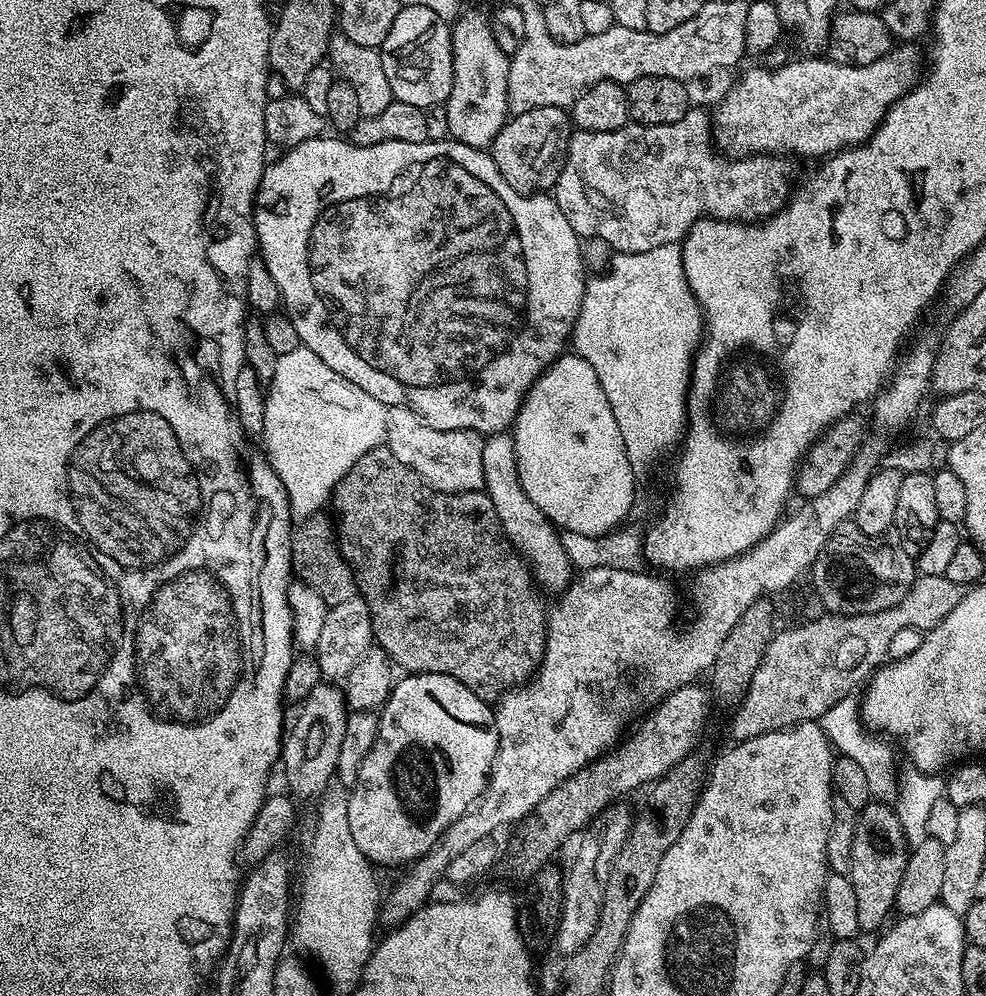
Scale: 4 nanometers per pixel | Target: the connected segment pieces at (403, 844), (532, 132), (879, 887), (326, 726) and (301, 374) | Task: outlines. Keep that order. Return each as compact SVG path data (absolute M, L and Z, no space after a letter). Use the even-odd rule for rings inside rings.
M408 674L405 680L395 681L392 693L388 701L383 704L379 713L379 728L373 748L366 754L365 760L361 762L355 787L351 789L349 798L349 822L350 831L357 843L358 850L373 865L378 864L400 864L403 860L415 861L421 856L428 855L441 843L442 837L447 833L448 827L460 816L463 816L476 801L484 795L488 787L488 777L492 775L492 764L496 760L496 747L498 746L498 734L496 733L496 718L493 709L485 701L480 700L466 686L462 686L454 678L442 674Z
M542 106L517 112L505 119L504 125L490 145L490 155L498 174L525 194L540 194L555 185L558 161L565 151L570 135L570 116L563 108Z
M870 802L859 809L852 865L846 874L854 886L854 898L858 900L858 926L864 934L879 933L885 927L884 919L893 915L898 886L902 882L902 870L908 861L909 849L904 848L906 837L896 817L896 809L891 803L884 803L888 802Z
M320 682L299 705L298 710L300 713L296 721L293 724L291 721L282 740L282 768L284 764L284 776L288 779L287 791L292 794L296 792L302 799L311 801L336 776L336 763L350 709L343 691L335 683Z
M302 346L298 350L290 350L290 354L277 356L274 378L266 388L262 439L264 439L264 448L268 451L266 459L272 465L272 469L276 471L276 477L282 482L284 493L288 495L288 510L293 521L303 522L313 515L319 509L316 507L323 500L327 501L329 499L330 493L335 489L336 483L348 473L350 466L354 466L354 462L358 462L358 458L362 458L362 454L366 454L372 448L379 448L385 443L384 435L386 434L387 413L388 408L378 398L366 394L366 390L362 390L362 386L354 386L354 382L342 378L342 374L330 370L330 366L326 366L326 362L322 362L322 358L318 358L318 354L314 354L310 349Z

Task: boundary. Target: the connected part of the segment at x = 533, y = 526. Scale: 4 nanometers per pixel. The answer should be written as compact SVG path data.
M508 432L493 433L481 445L483 478L485 491L491 498L491 504L498 514L501 531L509 543L521 552L528 561L535 581L540 585L562 590L566 588L572 576L572 567L568 562L564 547L561 546L559 531L548 516L538 510L534 502L522 490L517 476L515 439Z

